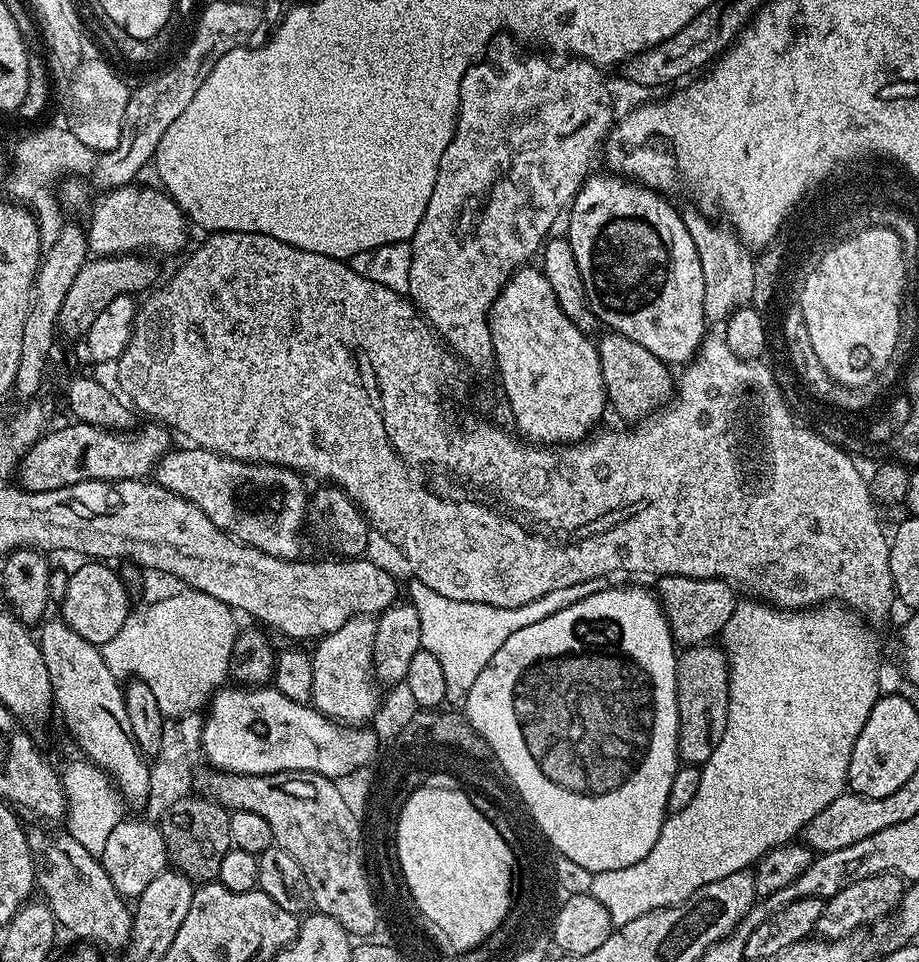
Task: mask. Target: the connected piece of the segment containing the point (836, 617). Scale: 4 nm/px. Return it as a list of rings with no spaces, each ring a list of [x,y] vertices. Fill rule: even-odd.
[[[756,598],[744,599],[737,603],[734,614],[730,614],[730,622],[726,622],[718,637],[719,643],[730,657],[728,666],[730,702],[722,742],[718,742],[718,750],[714,750],[714,754],[710,754],[708,761],[700,768],[698,794],[694,794],[686,810],[671,813],[665,819],[658,834],[658,842],[654,842],[654,850],[650,850],[646,858],[634,862],[634,866],[622,866],[622,870],[606,870],[593,875],[590,895],[598,902],[602,902],[602,906],[606,906],[606,914],[610,914],[613,925],[634,922],[634,918],[642,918],[642,914],[674,906],[690,898],[694,890],[702,890],[702,886],[718,882],[718,878],[726,878],[726,874],[751,869],[771,848],[777,848],[778,845],[787,844],[793,838],[799,837],[810,822],[810,818],[814,818],[814,814],[822,814],[822,810],[826,810],[826,806],[830,806],[834,798],[844,795],[848,788],[850,754],[854,754],[854,742],[858,742],[858,734],[862,734],[862,726],[866,726],[870,710],[874,710],[876,701],[882,695],[880,676],[876,673],[876,646],[872,642],[871,634],[864,629],[865,621],[851,608],[839,602],[825,602],[811,610],[781,610]]]

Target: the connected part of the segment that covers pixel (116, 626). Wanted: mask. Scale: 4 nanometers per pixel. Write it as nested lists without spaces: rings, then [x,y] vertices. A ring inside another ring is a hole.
[[[84,562],[80,569],[68,577],[68,586],[64,599],[59,601],[59,615],[74,630],[86,638],[86,642],[103,646],[122,630],[130,615],[130,599],[127,586],[120,580],[120,573],[115,567],[104,562]]]

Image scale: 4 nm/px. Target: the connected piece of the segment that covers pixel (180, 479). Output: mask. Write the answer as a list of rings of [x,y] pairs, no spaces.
[[[184,447],[188,448],[169,450],[160,459],[154,469],[155,483],[198,506],[214,526],[240,543],[274,558],[301,559],[300,527],[305,527],[310,507],[310,492],[304,489],[306,480],[301,473],[277,464],[231,460],[208,448]]]

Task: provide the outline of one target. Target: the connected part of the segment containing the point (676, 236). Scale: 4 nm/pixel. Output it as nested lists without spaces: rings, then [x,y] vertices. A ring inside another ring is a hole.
[[[615,174],[607,175],[589,175],[588,179],[584,181],[580,192],[576,195],[576,199],[572,201],[570,211],[566,216],[566,221],[568,220],[566,237],[570,246],[573,247],[575,261],[578,262],[578,268],[581,270],[582,282],[585,283],[585,294],[588,296],[588,306],[592,308],[594,315],[605,329],[630,338],[630,342],[638,342],[638,346],[646,346],[646,350],[650,350],[650,354],[654,354],[654,358],[658,358],[664,364],[669,366],[675,366],[675,364],[680,364],[679,366],[687,365],[688,361],[695,358],[696,352],[700,349],[700,344],[704,341],[706,335],[706,329],[704,329],[704,324],[706,325],[704,314],[706,281],[702,279],[702,258],[698,254],[698,249],[694,246],[694,238],[690,238],[690,230],[686,230],[686,222],[681,209],[676,209],[668,201],[671,199],[636,183],[631,178]]]

